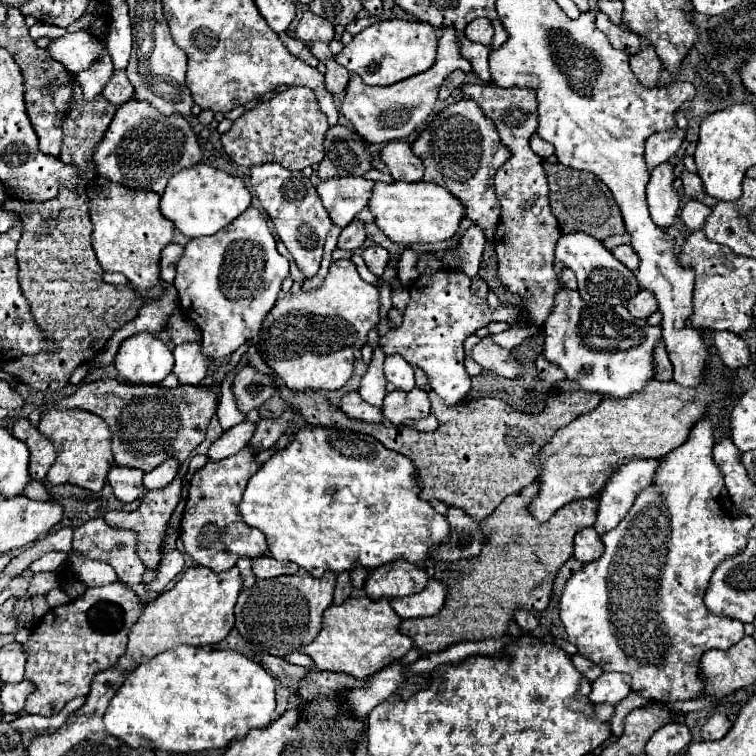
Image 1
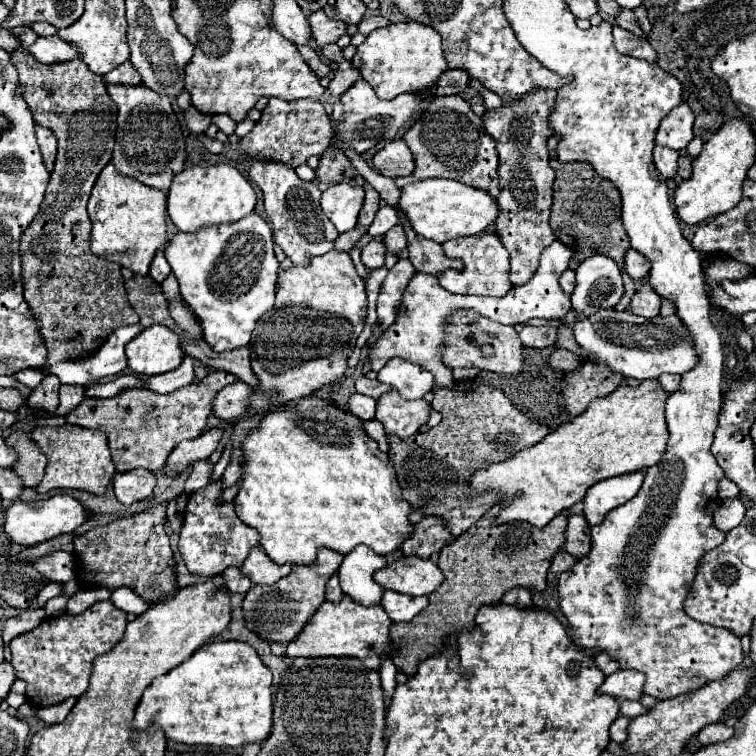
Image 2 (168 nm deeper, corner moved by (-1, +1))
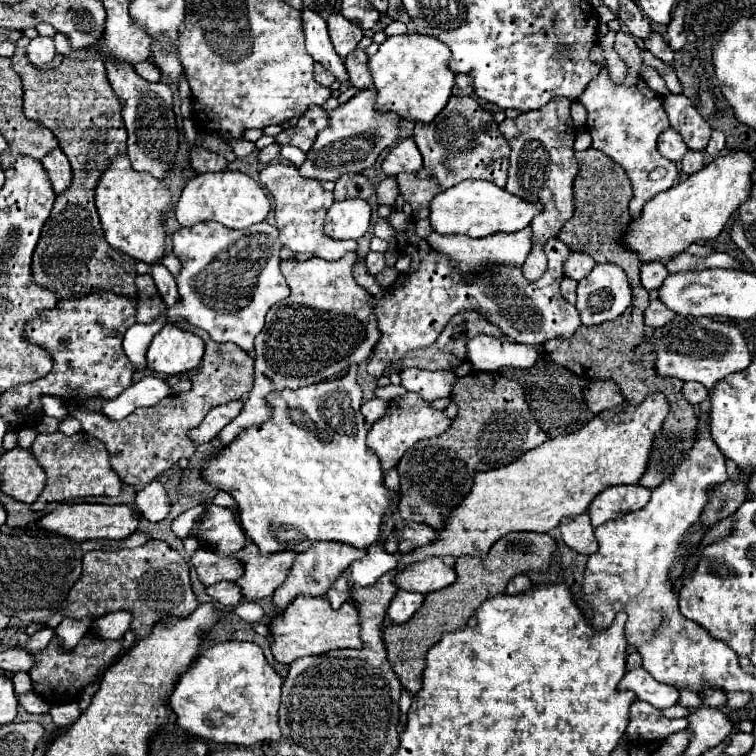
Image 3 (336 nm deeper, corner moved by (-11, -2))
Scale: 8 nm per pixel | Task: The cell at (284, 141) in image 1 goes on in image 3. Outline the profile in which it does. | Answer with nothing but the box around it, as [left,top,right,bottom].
[277,106,327,152]

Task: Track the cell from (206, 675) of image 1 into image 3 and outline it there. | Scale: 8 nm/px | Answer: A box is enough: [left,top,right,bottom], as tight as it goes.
[169,642,283,746]

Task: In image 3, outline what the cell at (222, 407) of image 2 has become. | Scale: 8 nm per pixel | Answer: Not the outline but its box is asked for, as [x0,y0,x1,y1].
[189,400,243,444]

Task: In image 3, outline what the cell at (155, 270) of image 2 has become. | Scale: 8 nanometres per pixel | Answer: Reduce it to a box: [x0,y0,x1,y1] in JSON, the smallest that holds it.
[151,262,179,306]

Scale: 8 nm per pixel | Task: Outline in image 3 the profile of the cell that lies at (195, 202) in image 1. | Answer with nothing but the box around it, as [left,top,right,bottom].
[175,172,271,230]

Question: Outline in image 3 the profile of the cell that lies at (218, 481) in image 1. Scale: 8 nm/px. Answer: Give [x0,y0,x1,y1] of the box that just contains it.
[191,546,243,586]

